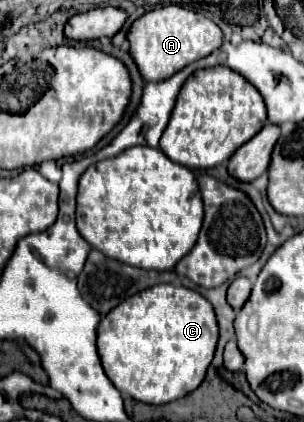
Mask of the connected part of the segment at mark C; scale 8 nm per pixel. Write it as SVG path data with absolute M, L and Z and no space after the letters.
M154 285L120 303L98 325L102 367L120 393L152 405L176 401L194 391L214 359L220 327L212 303L182 285Z

